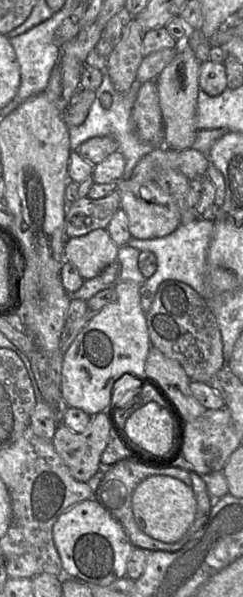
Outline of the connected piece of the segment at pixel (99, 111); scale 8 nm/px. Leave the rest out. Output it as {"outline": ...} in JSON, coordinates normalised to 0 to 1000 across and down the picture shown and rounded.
{"outline":[[[432,119],[420,139],[391,152],[391,166],[366,183],[350,203],[321,211],[284,214],[284,235],[292,253],[317,253],[321,246],[379,229],[449,228],[486,238],[486,251],[514,265],[514,283],[506,300],[531,300],[568,271],[605,258],[621,256],[646,245],[580,236],[551,214],[539,198],[543,181],[576,147],[588,141],[556,132],[535,149],[514,156],[473,151],[461,134]]]}

